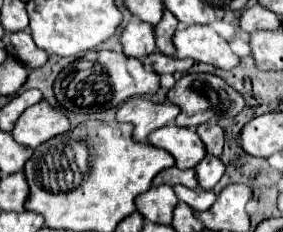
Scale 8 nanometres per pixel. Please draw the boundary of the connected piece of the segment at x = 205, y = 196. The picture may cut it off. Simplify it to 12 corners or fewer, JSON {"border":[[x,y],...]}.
{"border":[[174,187],[178,199],[194,211],[206,211],[216,201],[214,191]]}

